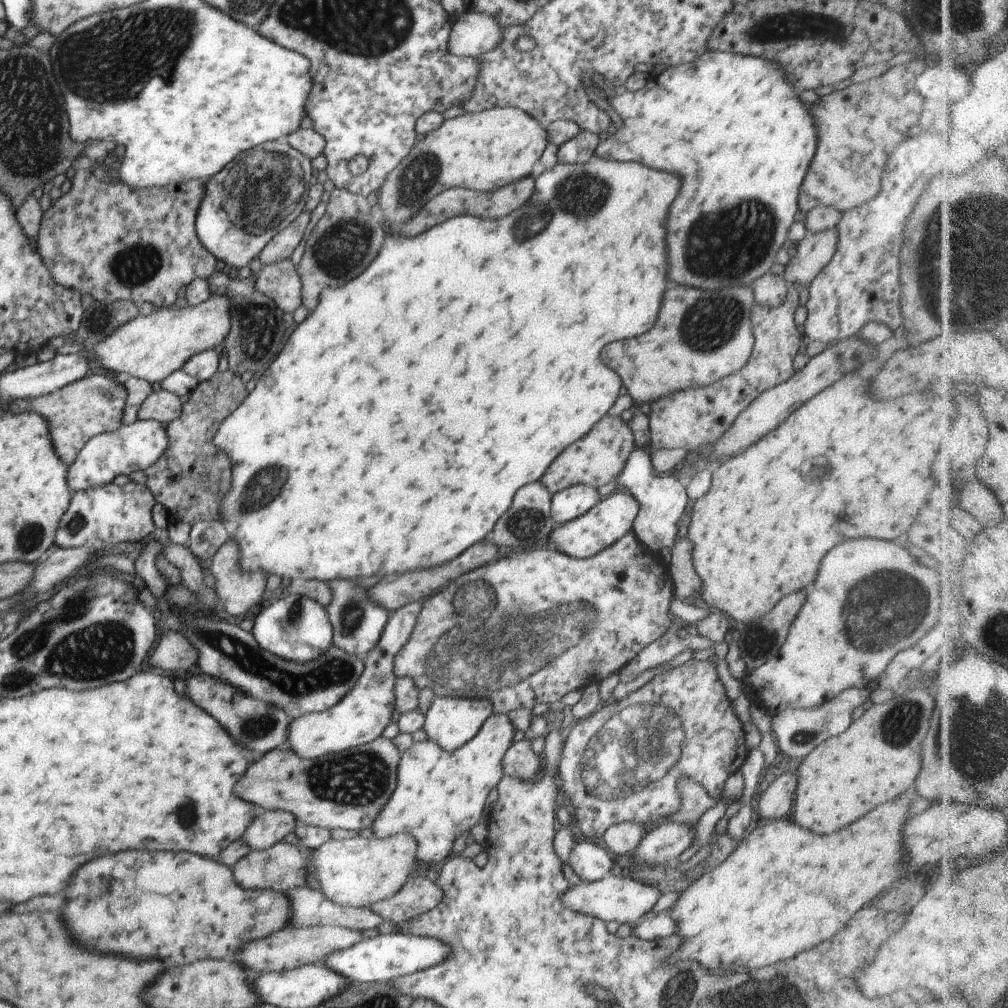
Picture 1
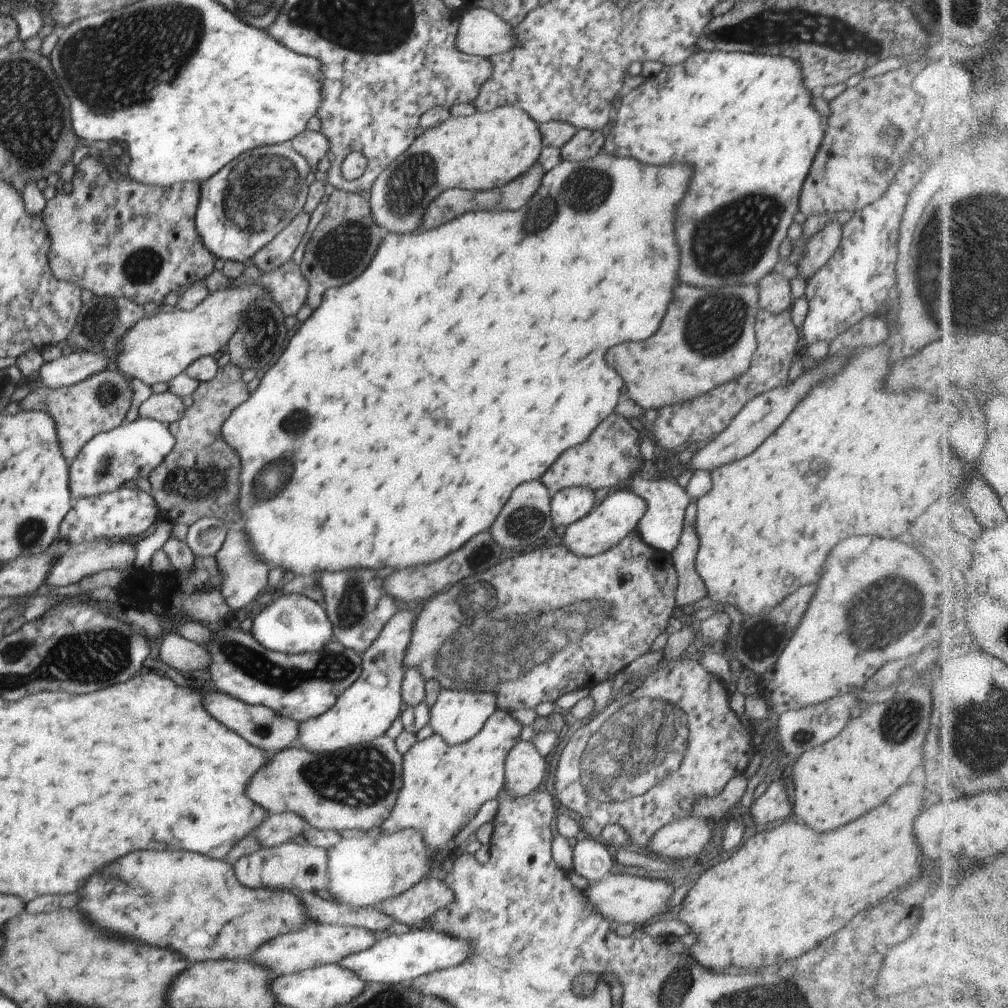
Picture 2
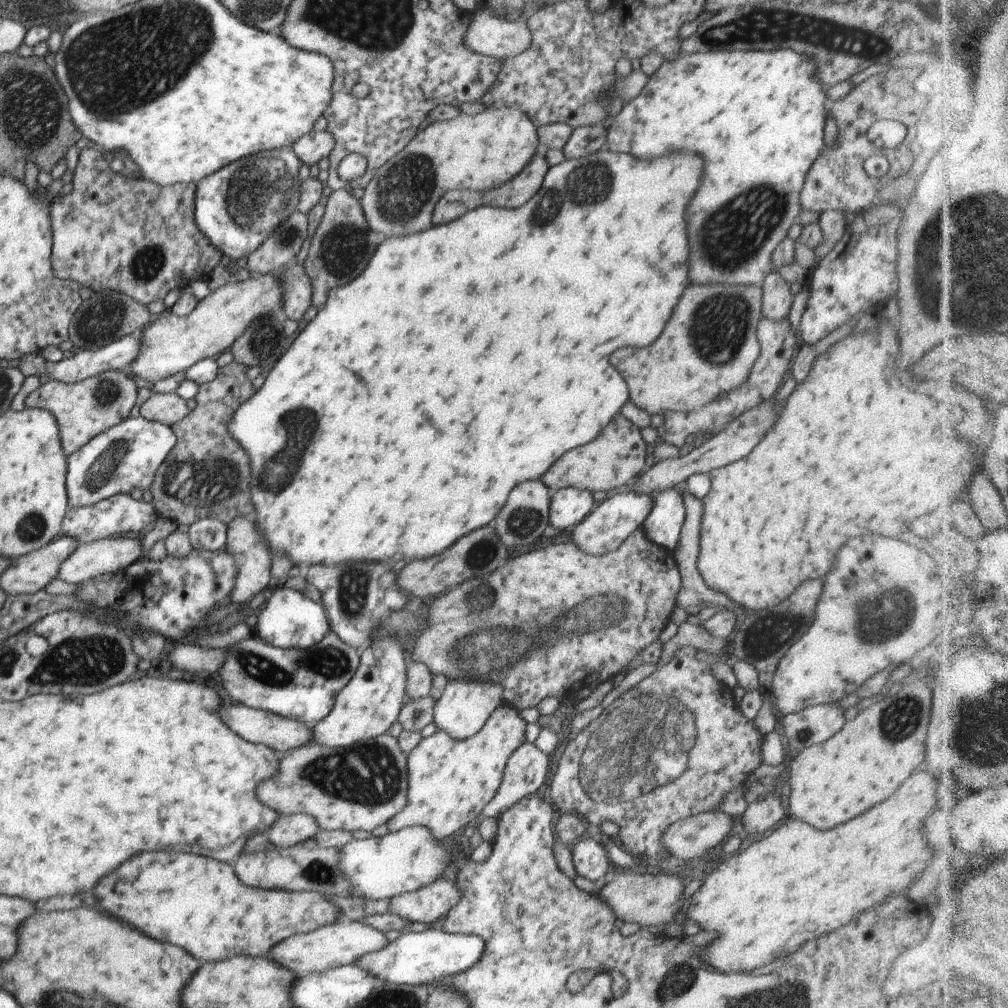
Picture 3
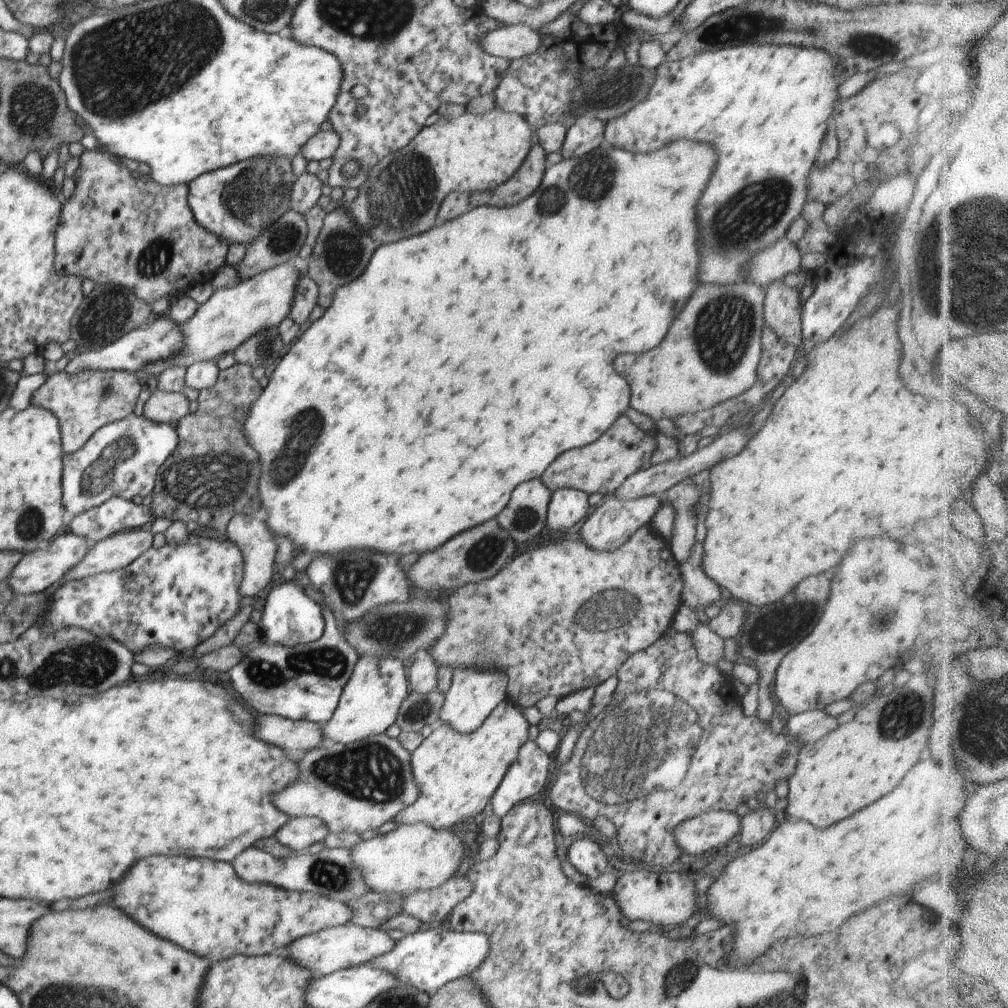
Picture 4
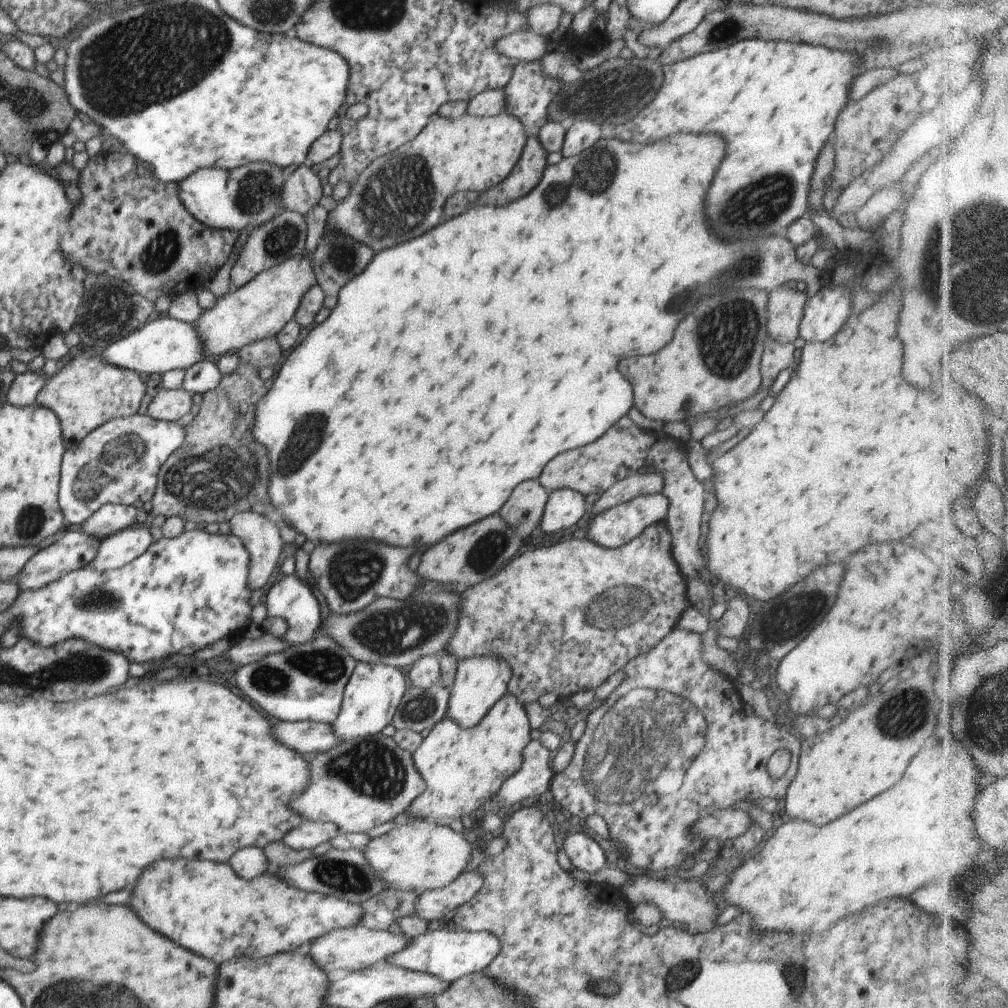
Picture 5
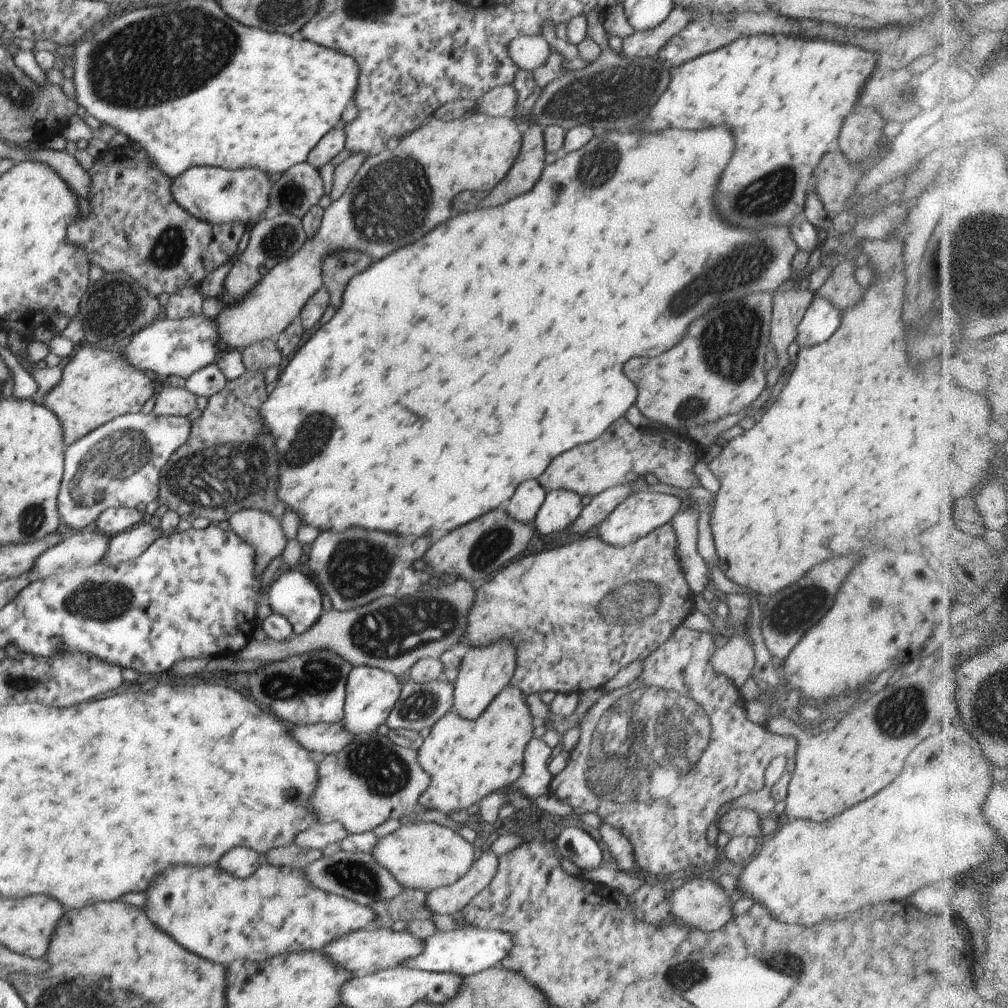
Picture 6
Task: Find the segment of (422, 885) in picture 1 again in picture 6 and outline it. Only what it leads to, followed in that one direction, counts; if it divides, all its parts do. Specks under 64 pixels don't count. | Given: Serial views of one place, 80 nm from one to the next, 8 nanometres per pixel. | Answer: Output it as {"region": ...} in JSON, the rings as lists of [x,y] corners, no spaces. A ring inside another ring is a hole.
{"region":[[[492,850],[476,857],[474,865],[455,884],[436,888],[426,896],[426,908],[434,915],[458,915],[494,878],[498,857]]]}

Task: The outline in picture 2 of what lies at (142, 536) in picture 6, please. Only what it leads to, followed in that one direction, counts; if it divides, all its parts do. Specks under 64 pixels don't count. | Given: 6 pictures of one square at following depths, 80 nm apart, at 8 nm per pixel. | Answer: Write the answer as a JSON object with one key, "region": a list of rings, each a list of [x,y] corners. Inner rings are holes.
{"region":[[[98,540],[92,543],[82,543],[79,545],[60,544],[58,546],[61,556],[51,568],[45,584],[50,586],[66,586],[75,582],[80,582],[82,578],[92,576],[102,570],[128,570],[133,567],[137,557],[135,546],[120,540]]]}

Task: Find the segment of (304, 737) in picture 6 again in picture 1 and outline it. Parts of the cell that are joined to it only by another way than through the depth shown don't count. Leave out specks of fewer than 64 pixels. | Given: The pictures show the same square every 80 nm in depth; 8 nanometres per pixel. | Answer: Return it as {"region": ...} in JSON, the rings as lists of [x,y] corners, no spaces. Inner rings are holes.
{"region":[[[202,672],[199,676],[191,674],[184,677],[187,680],[186,695],[190,696],[200,708],[218,722],[236,739],[238,744],[249,748],[258,757],[265,755],[272,749],[287,745],[289,737],[289,724],[292,719],[282,709],[273,704],[259,701],[238,691],[233,686],[222,683]]]}

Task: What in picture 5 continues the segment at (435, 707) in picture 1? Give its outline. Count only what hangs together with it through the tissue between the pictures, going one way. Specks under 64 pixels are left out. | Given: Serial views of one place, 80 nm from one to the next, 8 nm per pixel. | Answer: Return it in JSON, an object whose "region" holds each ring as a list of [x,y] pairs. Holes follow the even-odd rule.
{"region":[[[494,654],[486,656],[472,656],[459,660],[453,686],[450,688],[450,699],[445,718],[454,720],[460,728],[474,728],[480,724],[490,708],[507,694],[507,687],[513,676],[513,670],[506,660],[496,658]]]}

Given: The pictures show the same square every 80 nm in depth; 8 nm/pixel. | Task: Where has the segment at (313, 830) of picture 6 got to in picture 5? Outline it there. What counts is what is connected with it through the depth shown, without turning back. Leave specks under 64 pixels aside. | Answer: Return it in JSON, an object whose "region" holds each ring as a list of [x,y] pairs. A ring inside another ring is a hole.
{"region":[[[303,819],[302,824],[298,824],[298,828],[284,834],[282,841],[294,850],[309,849],[312,851],[320,844],[329,842],[338,834],[336,824]]]}

